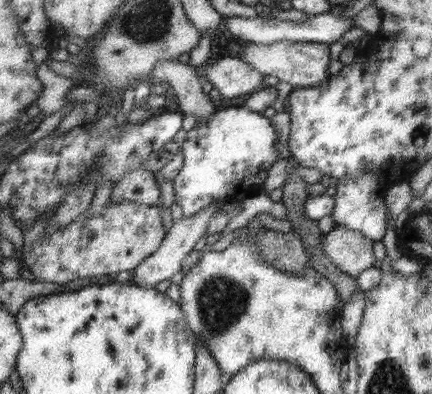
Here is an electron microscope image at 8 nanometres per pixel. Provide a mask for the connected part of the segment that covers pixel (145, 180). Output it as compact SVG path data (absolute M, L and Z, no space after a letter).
M144 162L125 172L123 177L114 184L111 202L118 204L123 200L158 206L160 204L160 186L156 182L156 176Z

